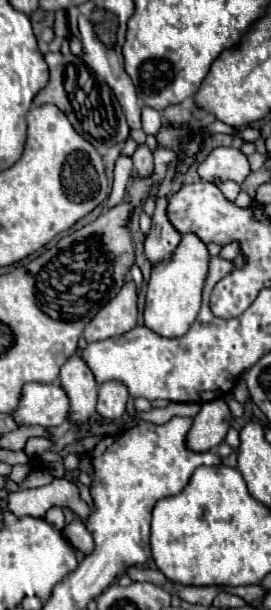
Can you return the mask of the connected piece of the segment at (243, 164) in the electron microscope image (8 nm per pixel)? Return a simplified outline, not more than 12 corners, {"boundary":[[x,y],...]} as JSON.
{"boundary":[[216,147],[200,165],[202,181],[238,185],[250,175],[246,155]]}

